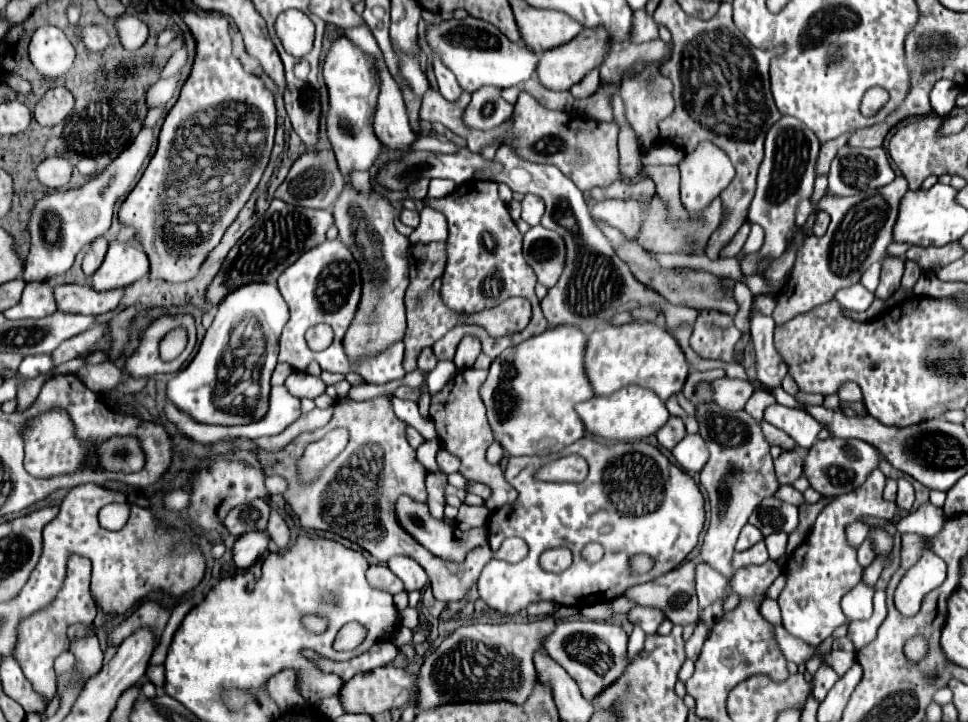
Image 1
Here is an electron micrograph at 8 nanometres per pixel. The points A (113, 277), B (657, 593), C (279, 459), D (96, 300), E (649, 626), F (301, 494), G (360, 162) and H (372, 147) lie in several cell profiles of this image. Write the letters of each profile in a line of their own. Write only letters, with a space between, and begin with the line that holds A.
A
B
C F
D
E
G H

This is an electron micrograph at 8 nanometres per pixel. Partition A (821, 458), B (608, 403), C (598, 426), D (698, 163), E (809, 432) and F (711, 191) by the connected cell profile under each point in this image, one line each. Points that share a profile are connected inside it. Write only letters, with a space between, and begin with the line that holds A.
A
B C
D F
E

